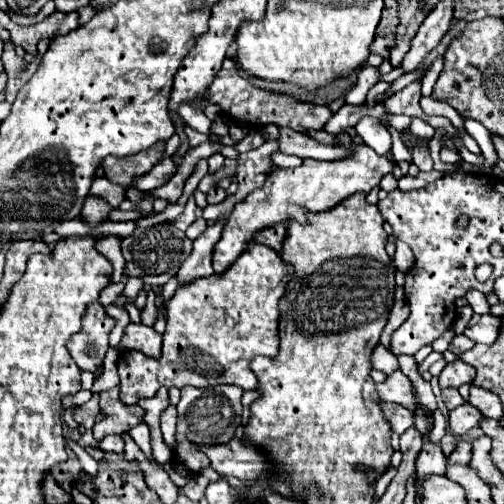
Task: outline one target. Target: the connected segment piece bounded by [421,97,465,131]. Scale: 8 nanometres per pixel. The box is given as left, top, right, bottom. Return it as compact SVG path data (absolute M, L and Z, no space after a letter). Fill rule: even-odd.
M423 97L423 99L421 99L421 109L423 109L425 115L441 115L441 117L447 117L447 119L453 123L455 129L465 131L463 117L459 117L459 113L457 113L451 105L447 105L447 103L443 103L443 101L433 101L431 97Z

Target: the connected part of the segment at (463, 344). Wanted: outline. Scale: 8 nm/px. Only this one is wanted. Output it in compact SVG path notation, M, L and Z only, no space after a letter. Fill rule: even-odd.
M457 335L457 337L453 337L453 341L449 343L449 351L455 353L455 355L461 355L463 351L471 349L473 345L475 345L475 343L473 343L469 337L465 337L465 335Z

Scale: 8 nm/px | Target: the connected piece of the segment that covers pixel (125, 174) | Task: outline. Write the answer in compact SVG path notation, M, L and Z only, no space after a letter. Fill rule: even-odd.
M159 141L157 145L149 147L147 151L137 153L133 157L123 157L123 159L119 159L119 157L103 157L101 167L105 171L105 177L111 183L127 187L127 185L133 185L133 181L137 177L149 173L151 167L161 161L163 151L165 151L165 143Z

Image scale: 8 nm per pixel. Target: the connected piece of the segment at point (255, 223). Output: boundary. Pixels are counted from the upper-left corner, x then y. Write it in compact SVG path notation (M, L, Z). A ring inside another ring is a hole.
M345 135L339 137L339 145L353 149L347 159L341 161L305 159L305 163L297 169L279 169L277 173L273 173L273 177L269 177L269 185L265 185L265 189L257 189L257 193L249 193L245 201L235 205L235 209L231 211L231 215L223 225L221 239L213 247L215 275L225 273L235 263L235 259L247 249L247 245L253 241L253 237L259 231L287 221L307 223L307 213L329 211L353 193L369 193L373 187L379 185L381 177L385 173L391 173L393 167L397 165L391 163L387 155L379 157L371 147L357 145Z

